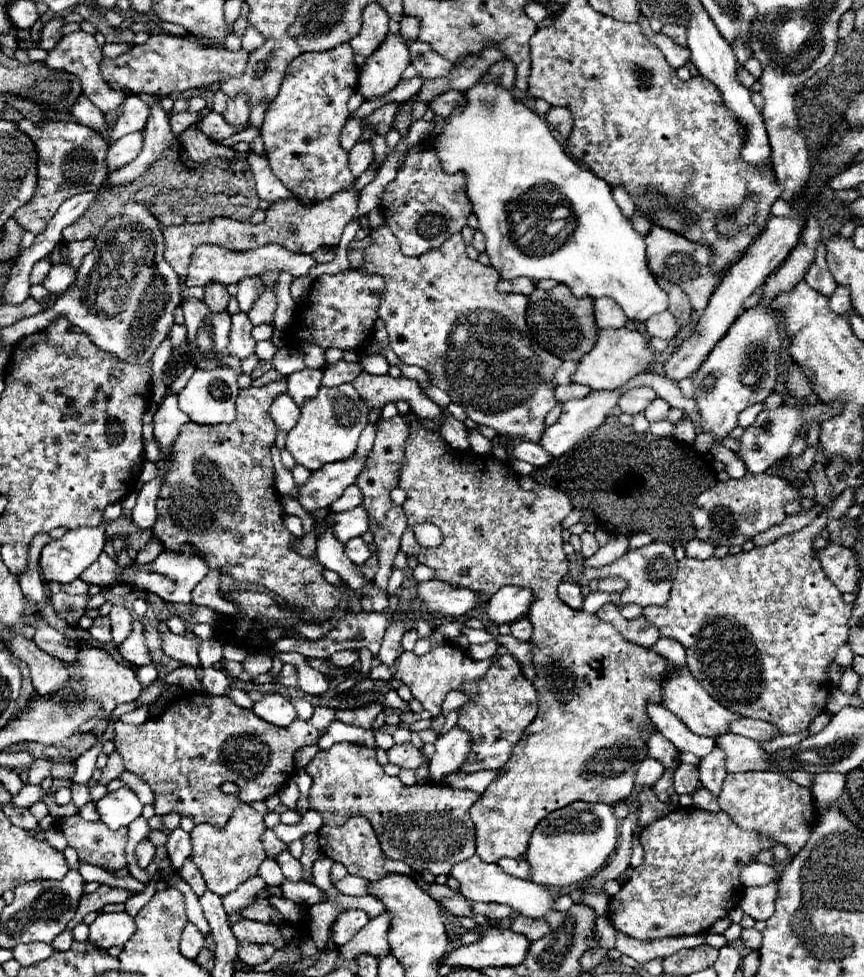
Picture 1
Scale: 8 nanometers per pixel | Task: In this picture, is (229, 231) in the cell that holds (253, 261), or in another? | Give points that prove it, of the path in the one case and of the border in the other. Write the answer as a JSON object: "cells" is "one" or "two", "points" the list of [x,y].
{"cells":"two","points":[[189,268],[195,251],[201,245],[216,245],[231,253],[247,253],[247,251],[260,249],[262,246],[277,244],[290,252],[308,255]]}

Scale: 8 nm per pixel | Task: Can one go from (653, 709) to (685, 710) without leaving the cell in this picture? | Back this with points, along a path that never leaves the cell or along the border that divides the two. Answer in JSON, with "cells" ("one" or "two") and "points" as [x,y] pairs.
{"cells":"two","points":[[663,705],[664,708],[670,710],[672,714],[675,714],[682,720],[694,734],[715,739]]}

